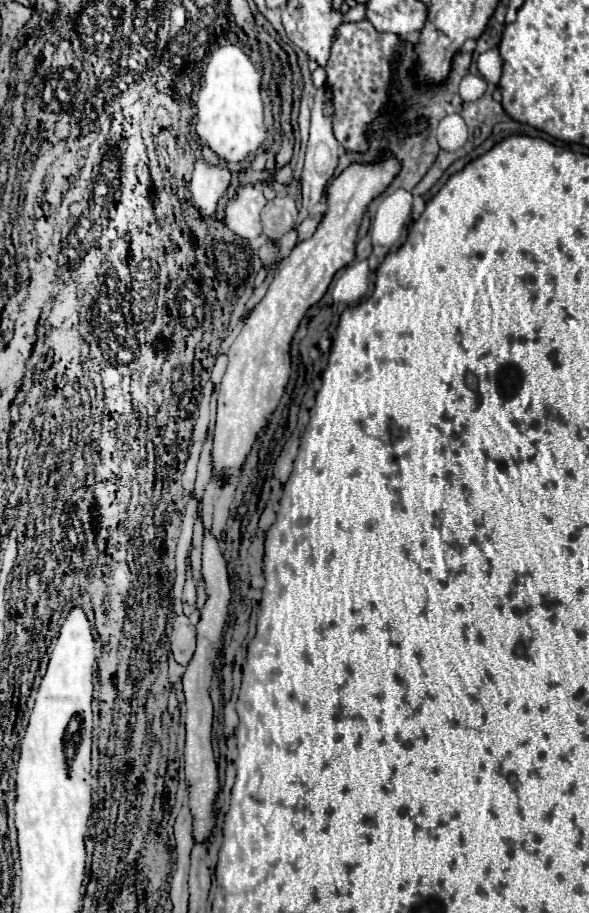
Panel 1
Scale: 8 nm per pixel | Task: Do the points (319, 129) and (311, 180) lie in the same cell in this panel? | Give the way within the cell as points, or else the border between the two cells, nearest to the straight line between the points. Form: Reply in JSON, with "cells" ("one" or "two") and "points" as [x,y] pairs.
{"cells":"one","points":[[310,162]]}

